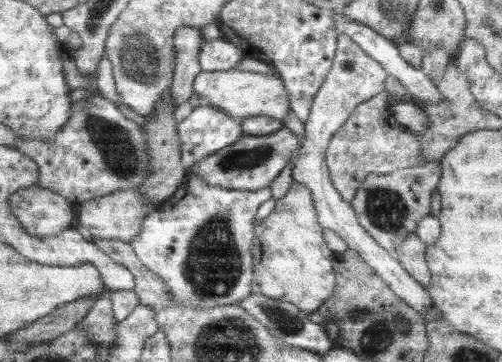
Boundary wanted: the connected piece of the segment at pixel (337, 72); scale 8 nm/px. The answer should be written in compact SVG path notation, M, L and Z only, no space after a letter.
M340 34L337 37L337 49L333 65L320 85L319 92L313 100L308 120L304 123L305 135L301 146L293 159L293 182L303 184L310 189L315 213L322 228L333 230L344 239L350 249L355 250L374 272L394 291L398 298L414 308L425 322L447 324L444 315L434 307L429 290L408 274L400 261L392 252L382 248L357 221L356 213L351 203L344 202L341 194L336 190L329 177L329 170L325 159L327 148L332 135L346 122L354 109L362 102L385 91L387 72L384 67L362 50L350 37Z

